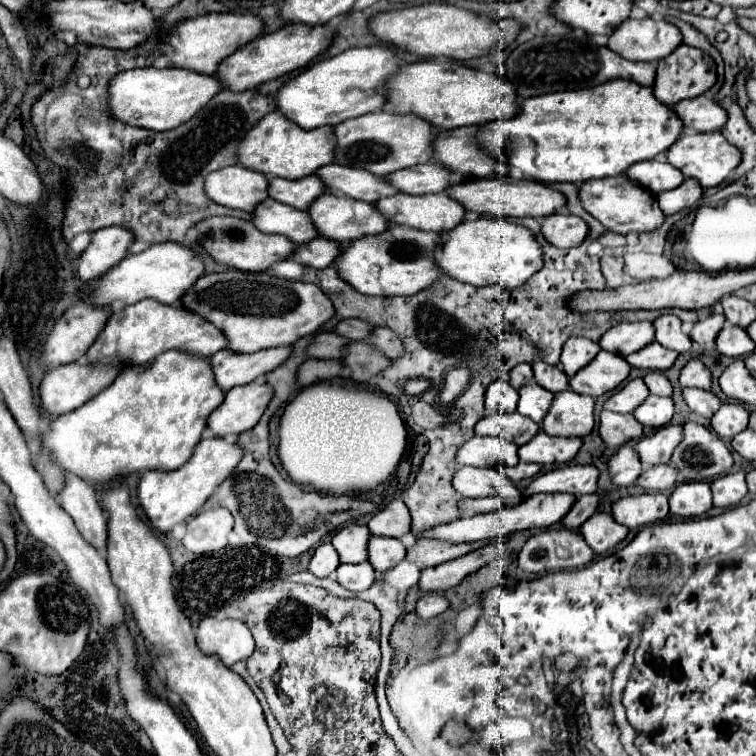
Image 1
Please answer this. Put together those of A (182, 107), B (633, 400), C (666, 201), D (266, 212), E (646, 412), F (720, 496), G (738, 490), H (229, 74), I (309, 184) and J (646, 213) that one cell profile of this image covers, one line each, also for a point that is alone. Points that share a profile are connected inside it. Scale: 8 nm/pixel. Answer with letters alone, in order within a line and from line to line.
A
B
C
D
E
F G
H
I
J

